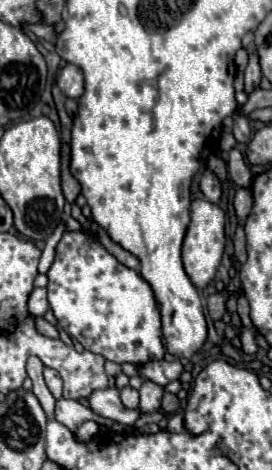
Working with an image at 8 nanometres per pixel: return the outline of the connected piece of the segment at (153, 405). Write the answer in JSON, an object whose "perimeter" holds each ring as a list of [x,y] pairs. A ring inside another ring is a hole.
{"perimeter":[[[144,381],[140,387],[140,411],[142,413],[154,413],[160,409],[164,389],[152,381]]]}

